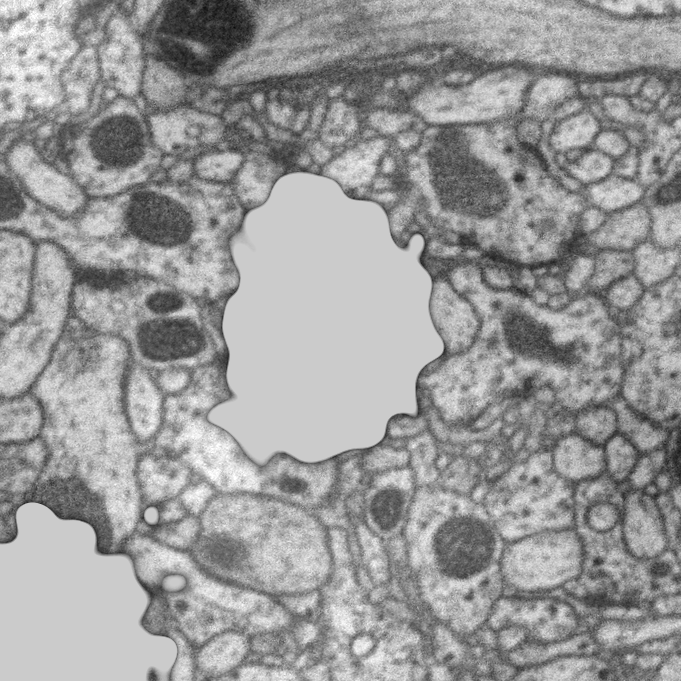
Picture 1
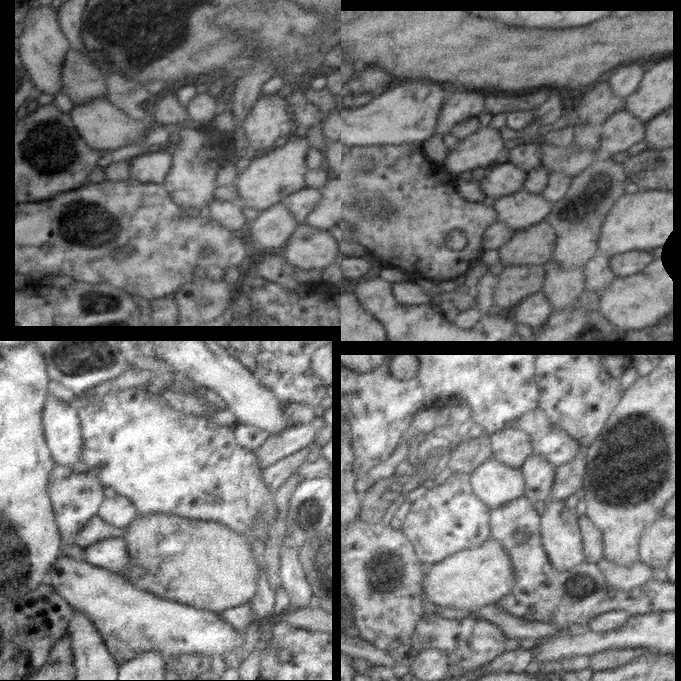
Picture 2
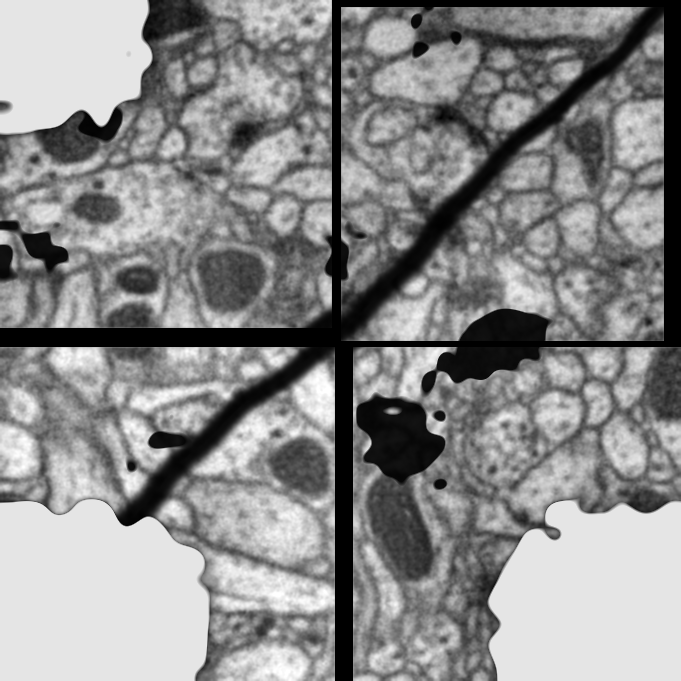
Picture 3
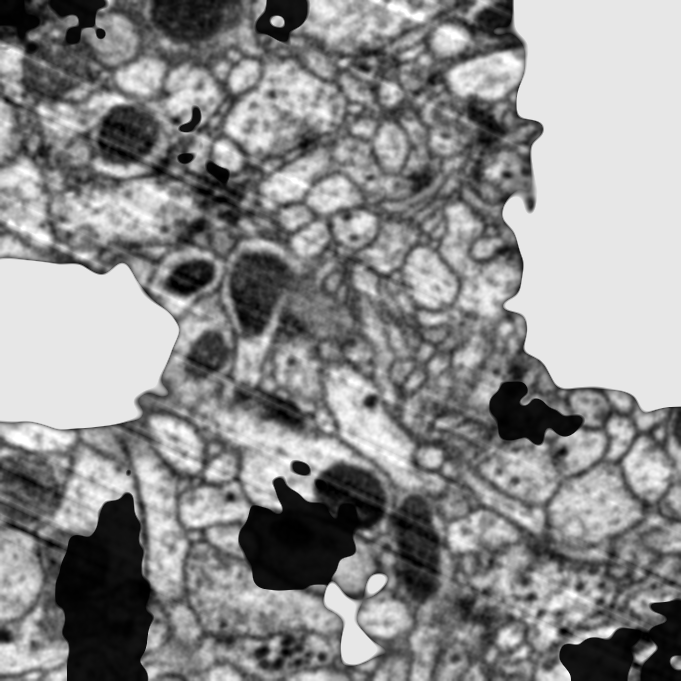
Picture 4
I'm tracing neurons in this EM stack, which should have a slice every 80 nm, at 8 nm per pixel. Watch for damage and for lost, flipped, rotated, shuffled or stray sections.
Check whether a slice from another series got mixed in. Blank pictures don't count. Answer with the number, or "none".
none

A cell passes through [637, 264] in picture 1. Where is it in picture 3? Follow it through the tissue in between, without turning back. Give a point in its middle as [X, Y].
[579, 222]

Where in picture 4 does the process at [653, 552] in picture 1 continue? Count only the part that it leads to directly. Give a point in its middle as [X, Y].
[647, 471]

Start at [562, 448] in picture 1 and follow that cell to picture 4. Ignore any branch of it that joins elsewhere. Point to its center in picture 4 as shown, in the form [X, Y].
[578, 449]

